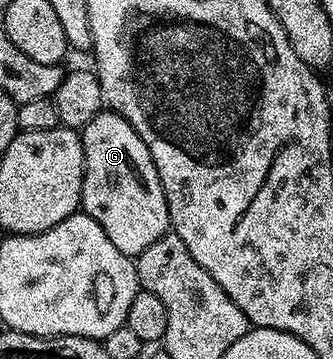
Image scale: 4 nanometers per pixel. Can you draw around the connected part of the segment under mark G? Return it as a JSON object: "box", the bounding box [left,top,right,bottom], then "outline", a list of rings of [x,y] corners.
{"box":[80,108,171,254],"outline":[[[108,108],[102,109],[80,135],[85,157],[80,209],[107,232],[119,252],[142,254],[171,230],[163,184],[147,144],[122,114]]]}

